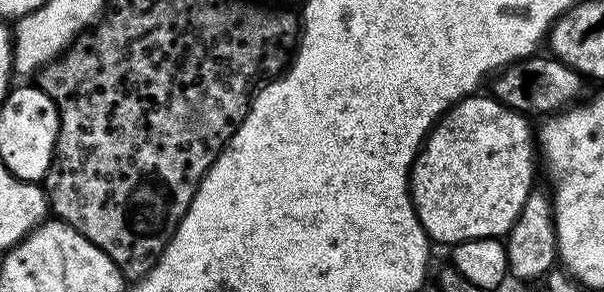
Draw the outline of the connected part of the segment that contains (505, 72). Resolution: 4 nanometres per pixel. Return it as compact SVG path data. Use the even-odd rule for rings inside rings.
M529 57L513 63L503 68L491 80L491 83L493 82L491 94L497 103L502 103L513 111L519 111L525 117L533 117L532 115L551 117L573 106L581 98L582 76L579 71L566 66L555 57L540 58Z

